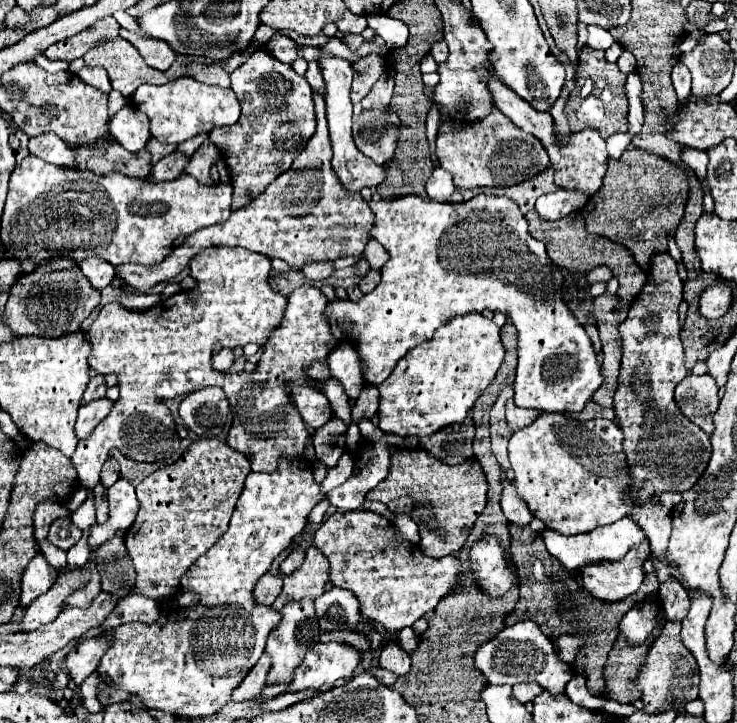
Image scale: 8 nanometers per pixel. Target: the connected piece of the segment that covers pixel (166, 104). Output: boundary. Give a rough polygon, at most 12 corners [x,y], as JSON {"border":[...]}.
{"border":[[189,76],[141,84],[151,136],[181,144],[239,120],[231,88]]}

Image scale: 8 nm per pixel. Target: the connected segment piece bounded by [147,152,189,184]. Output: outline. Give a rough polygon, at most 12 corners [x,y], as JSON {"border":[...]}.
{"border":[[173,152],[153,164],[153,184],[181,176],[187,156]]}

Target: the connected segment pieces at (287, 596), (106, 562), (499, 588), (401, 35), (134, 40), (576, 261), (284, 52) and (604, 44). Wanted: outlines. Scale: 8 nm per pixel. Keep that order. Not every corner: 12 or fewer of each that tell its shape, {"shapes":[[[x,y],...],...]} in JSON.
{"shapes":[[[309,546],[305,562],[283,576],[273,608],[319,598],[329,582],[327,558]],[[123,532],[93,550],[101,588],[127,596],[135,570]],[[495,536],[471,546],[471,570],[489,596],[503,596],[519,576]],[[369,14],[367,22],[387,48],[407,44],[409,30],[401,20]],[[121,28],[120,36],[135,46],[147,66],[167,70],[175,52],[155,38],[137,38]],[[527,212],[529,232],[549,258],[569,272],[609,266],[623,304],[643,288],[647,274],[631,252],[589,234],[573,212],[541,220]],[[273,36],[267,48],[277,60],[293,64],[303,52],[293,38]],[[588,25],[587,46],[605,51],[615,42],[608,30]]]}

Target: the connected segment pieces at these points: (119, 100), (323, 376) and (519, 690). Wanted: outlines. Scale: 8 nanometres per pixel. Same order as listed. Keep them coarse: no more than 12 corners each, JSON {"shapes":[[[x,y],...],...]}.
{"shapes":[[[109,92],[109,112],[117,110],[127,106],[129,100],[123,98],[119,92]],[[315,362],[307,368],[313,380],[331,378],[327,362]],[[515,684],[513,696],[531,702],[543,688],[539,684]]]}

